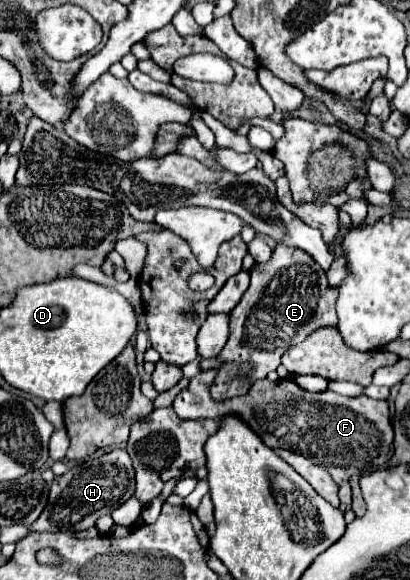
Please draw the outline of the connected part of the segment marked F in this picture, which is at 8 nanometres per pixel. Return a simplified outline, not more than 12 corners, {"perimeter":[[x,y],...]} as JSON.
{"perimeter":[[201,371],[181,419],[239,413],[273,449],[325,467],[351,505],[351,475],[393,455],[387,401],[255,381],[215,401]]}

